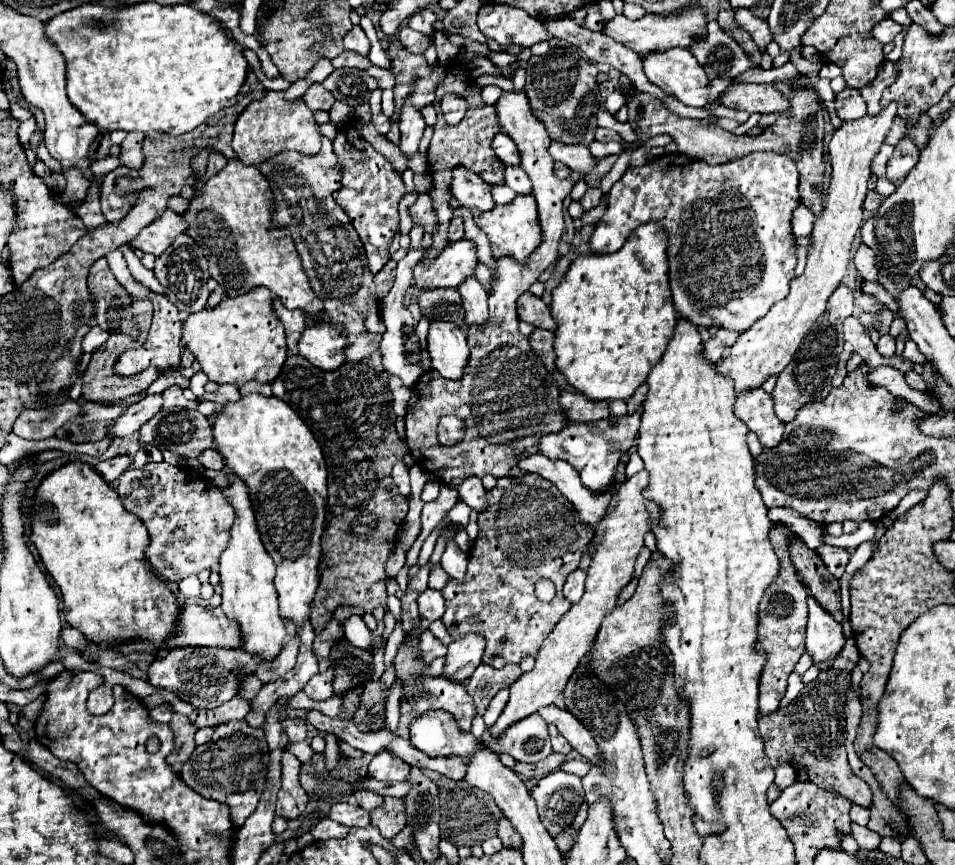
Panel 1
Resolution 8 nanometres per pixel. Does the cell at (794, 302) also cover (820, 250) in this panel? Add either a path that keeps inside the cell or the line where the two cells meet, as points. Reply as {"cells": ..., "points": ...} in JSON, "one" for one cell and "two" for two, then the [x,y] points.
{"cells":"one","points":[[811,278]]}

